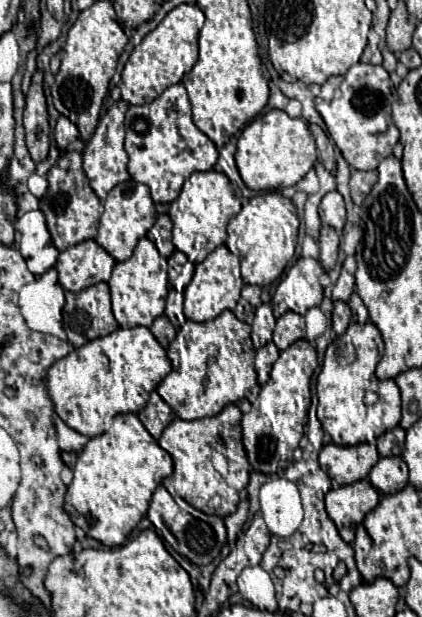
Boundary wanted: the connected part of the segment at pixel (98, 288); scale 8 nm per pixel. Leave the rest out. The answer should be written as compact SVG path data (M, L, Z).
M107 283L91 285L75 295L67 293L67 303L63 309L63 329L67 339L81 347L83 343L105 337L117 329L117 321L111 313L111 297Z

